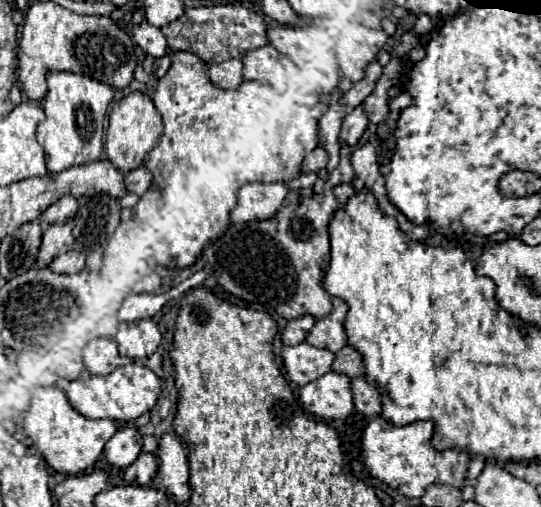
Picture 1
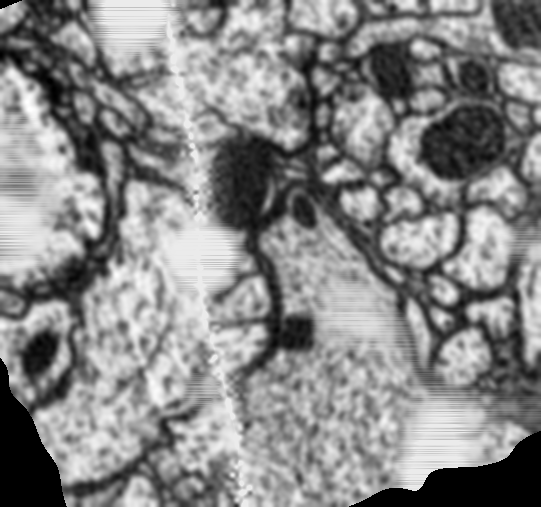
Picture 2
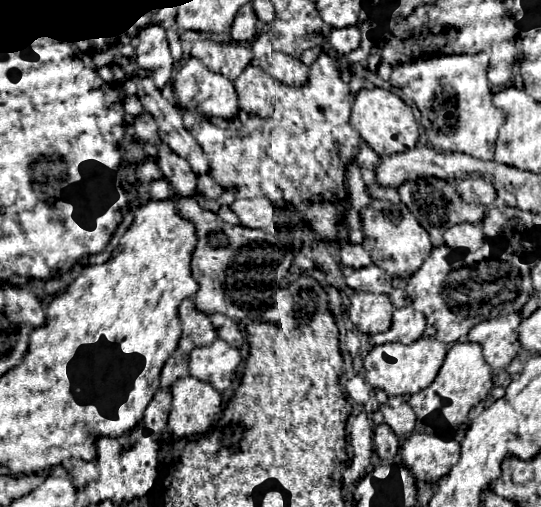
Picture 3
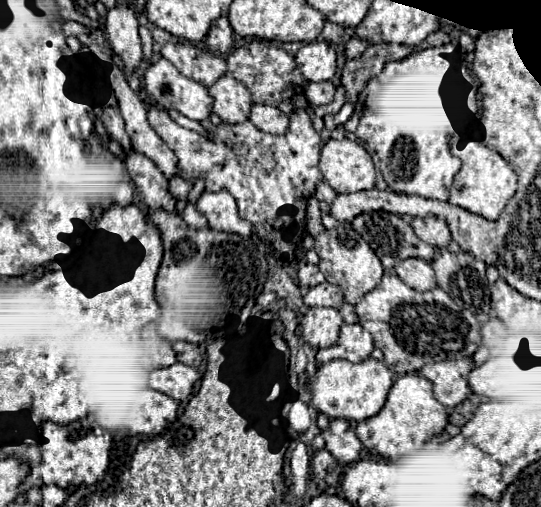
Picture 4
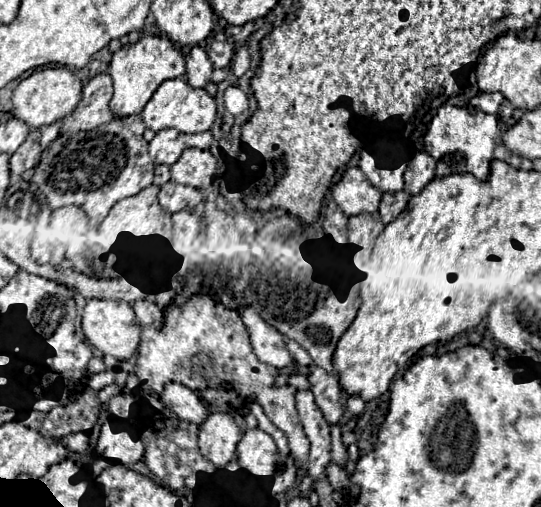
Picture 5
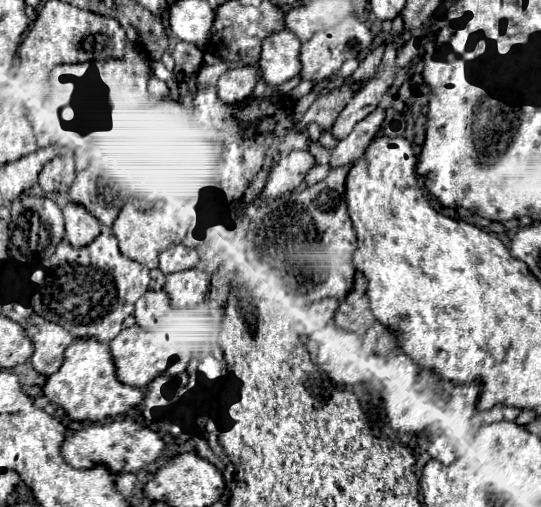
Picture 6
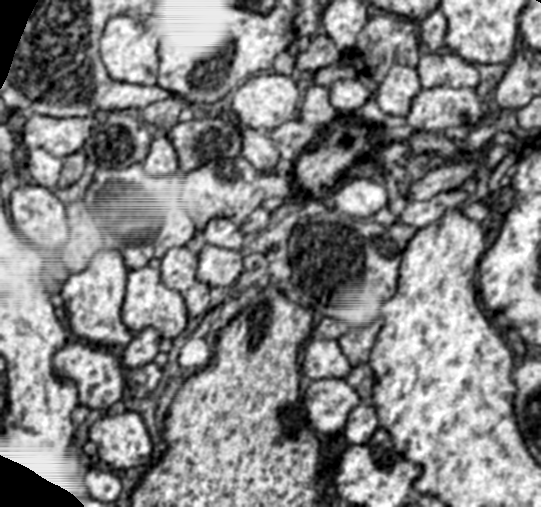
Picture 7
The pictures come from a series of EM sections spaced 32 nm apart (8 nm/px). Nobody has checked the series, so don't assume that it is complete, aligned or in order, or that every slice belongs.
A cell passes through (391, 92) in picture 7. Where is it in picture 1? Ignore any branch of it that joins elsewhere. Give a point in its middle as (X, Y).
(267, 66)

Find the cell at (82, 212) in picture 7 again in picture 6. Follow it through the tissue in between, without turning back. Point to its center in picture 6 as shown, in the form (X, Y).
(51, 341)

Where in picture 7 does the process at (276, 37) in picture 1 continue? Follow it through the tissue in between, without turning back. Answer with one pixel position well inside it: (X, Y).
(449, 70)

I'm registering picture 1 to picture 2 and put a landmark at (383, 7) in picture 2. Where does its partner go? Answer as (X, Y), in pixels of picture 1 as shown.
(85, 152)

